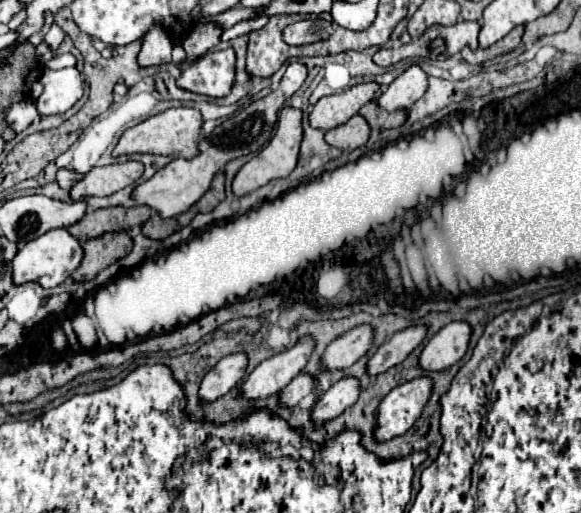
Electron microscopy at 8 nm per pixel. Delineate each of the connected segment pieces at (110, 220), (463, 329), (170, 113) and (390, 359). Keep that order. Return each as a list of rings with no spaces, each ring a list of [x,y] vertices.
[[[110,206],[84,214],[84,218],[72,224],[68,232],[78,240],[88,240],[88,238],[102,236],[104,232],[124,230],[124,228],[126,228],[126,208]]]
[[[450,322],[424,346],[418,366],[426,372],[440,372],[454,366],[466,354],[468,340],[470,326],[466,322]]]
[[[170,108],[162,114],[156,114],[128,128],[120,136],[112,156],[142,152],[142,154],[166,154],[166,156],[178,156],[178,158],[194,158],[198,154],[198,138],[202,132],[202,124],[204,124],[202,114],[196,108]]]
[[[414,326],[414,328],[406,328],[398,334],[394,334],[390,340],[386,340],[376,354],[370,358],[368,362],[368,370],[370,374],[382,374],[388,368],[400,364],[426,336],[426,328],[424,326]]]

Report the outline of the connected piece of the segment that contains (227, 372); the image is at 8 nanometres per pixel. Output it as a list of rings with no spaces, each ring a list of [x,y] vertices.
[[[230,354],[222,358],[214,366],[214,370],[210,370],[206,378],[202,378],[198,398],[202,398],[202,402],[214,402],[228,394],[242,380],[246,364],[248,364],[246,354]]]

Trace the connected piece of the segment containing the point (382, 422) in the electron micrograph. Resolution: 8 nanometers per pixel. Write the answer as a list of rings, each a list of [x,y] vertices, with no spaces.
[[[416,378],[412,382],[396,386],[386,398],[382,398],[374,428],[376,442],[386,442],[394,436],[402,436],[420,416],[424,404],[430,398],[430,390],[430,378]]]

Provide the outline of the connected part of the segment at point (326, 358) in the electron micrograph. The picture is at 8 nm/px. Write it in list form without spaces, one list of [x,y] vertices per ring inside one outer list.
[[[358,326],[344,336],[336,338],[322,354],[324,370],[344,370],[350,368],[360,356],[364,356],[372,346],[372,328]]]

